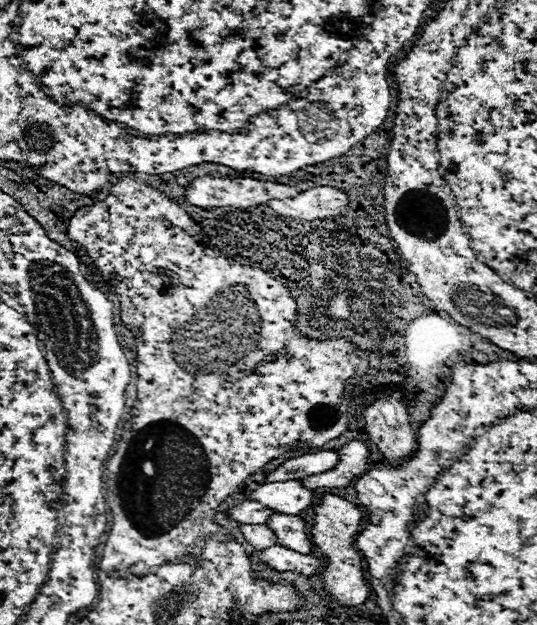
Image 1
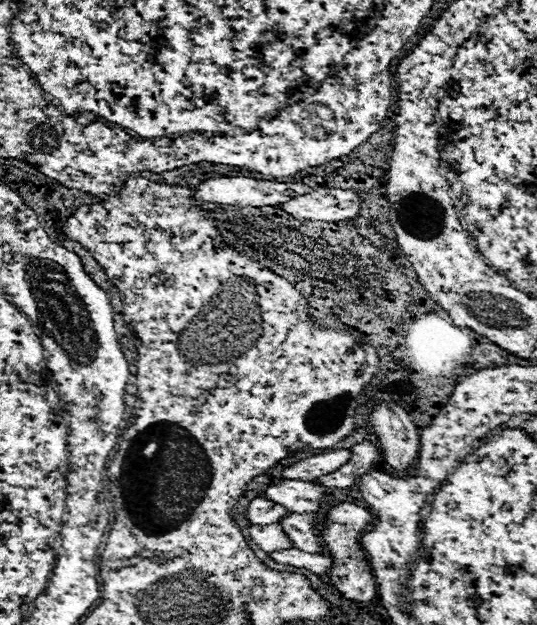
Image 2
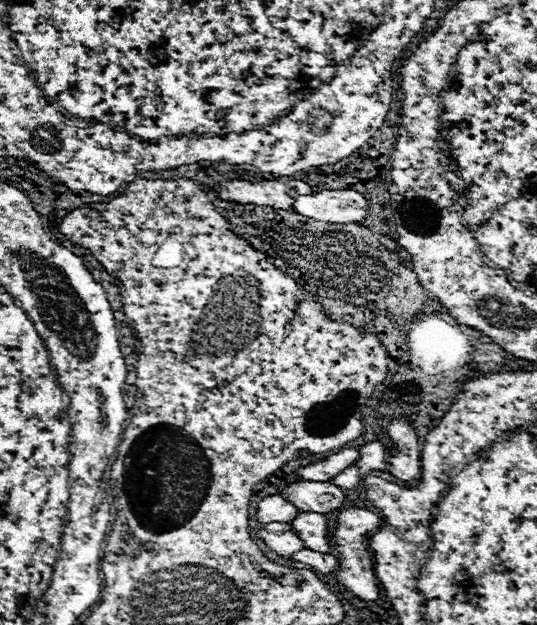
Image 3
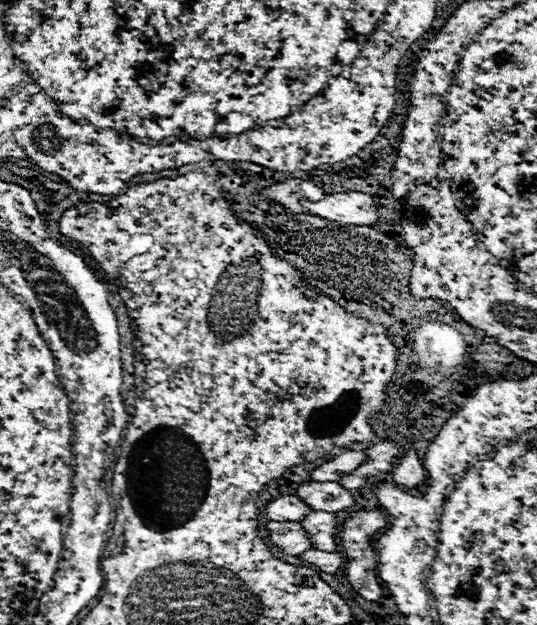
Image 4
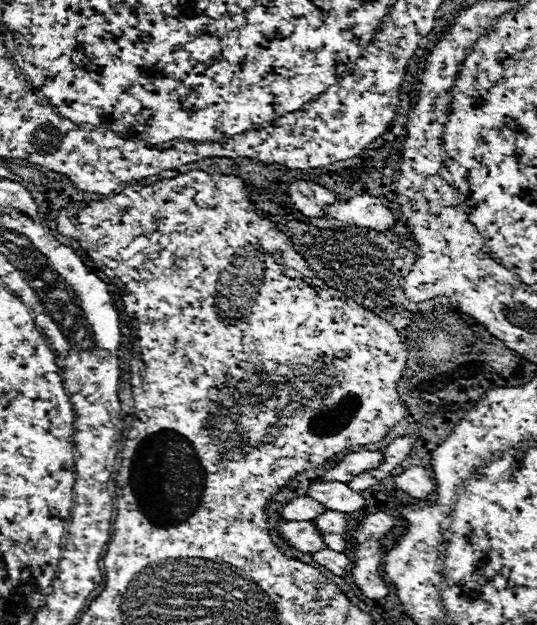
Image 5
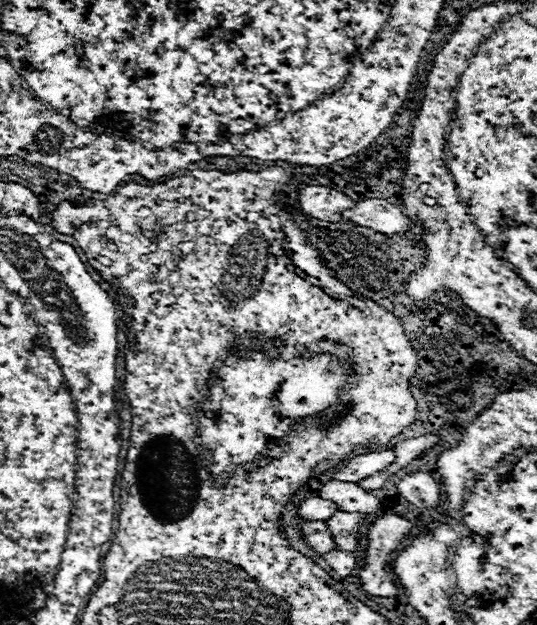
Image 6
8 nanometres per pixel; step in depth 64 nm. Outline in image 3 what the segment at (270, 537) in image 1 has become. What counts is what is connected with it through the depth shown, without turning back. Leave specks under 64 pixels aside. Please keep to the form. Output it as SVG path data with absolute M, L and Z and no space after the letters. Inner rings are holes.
M272 522L266 526L260 526L256 530L256 536L276 554L294 554L294 550L302 548L302 542L298 538L294 538L294 534L290 532L290 524L286 522Z

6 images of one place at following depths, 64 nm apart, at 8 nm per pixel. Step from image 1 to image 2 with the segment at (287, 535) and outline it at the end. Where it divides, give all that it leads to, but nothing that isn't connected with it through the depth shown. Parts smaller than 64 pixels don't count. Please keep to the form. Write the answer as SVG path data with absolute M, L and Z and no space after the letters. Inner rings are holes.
M288 514L278 522L288 536L288 540L294 544L294 548L302 552L322 552L322 544L318 540L318 530L316 530L316 520L312 514Z

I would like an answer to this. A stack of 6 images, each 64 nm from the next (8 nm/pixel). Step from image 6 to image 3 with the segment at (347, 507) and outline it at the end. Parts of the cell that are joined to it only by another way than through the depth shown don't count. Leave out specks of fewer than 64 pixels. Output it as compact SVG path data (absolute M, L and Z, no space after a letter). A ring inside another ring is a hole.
M292 482L282 492L298 512L334 512L344 504L344 494L330 482Z

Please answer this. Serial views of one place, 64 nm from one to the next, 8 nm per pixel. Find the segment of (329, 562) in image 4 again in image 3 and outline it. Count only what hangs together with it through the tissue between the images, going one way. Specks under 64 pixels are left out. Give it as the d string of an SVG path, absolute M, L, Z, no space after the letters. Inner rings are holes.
M298 550L298 552L294 552L294 554L286 556L286 558L292 560L292 562L308 564L318 574L330 574L338 566L338 558L336 556L332 556L332 554L318 554L318 552L310 552L310 550Z

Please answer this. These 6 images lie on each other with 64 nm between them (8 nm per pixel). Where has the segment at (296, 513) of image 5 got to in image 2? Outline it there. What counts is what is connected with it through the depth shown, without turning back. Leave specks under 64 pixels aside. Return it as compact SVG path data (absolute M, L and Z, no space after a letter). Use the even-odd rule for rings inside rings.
M254 498L244 512L244 518L250 524L274 524L278 522L282 516L286 516L288 512L282 512L282 508L278 508L278 504L270 504L268 500L262 498Z

